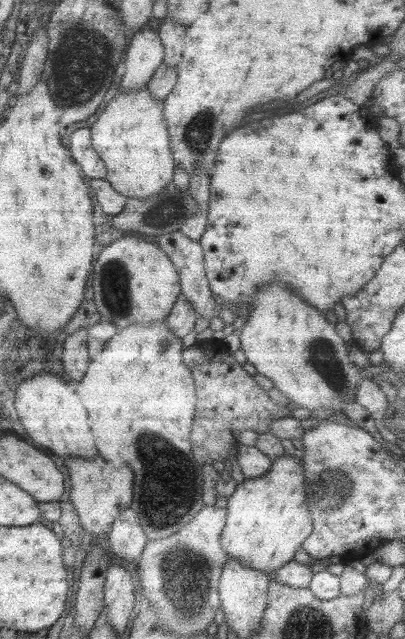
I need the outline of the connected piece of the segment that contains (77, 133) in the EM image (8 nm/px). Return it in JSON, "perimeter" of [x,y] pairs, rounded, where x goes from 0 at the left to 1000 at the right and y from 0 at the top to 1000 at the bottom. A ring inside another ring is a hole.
{"perimeter":[[[210,199],[185,202],[158,222],[180,254],[222,280],[254,280],[259,261],[242,241],[225,232],[222,203]]]}

